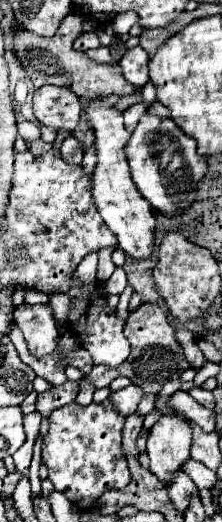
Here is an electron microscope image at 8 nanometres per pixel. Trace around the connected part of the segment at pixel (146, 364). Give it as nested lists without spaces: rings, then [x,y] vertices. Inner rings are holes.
[[[140,304],[134,312],[130,312],[128,320],[126,320],[126,326],[124,326],[124,334],[140,334],[140,342],[136,340],[130,340],[132,346],[136,348],[136,344],[140,344],[140,358],[138,358],[138,352],[132,352],[128,356],[128,360],[114,368],[114,370],[102,370],[98,366],[92,368],[92,372],[86,376],[86,380],[94,386],[95,389],[103,387],[109,387],[114,378],[118,376],[126,376],[130,378],[134,384],[138,384],[146,396],[152,396],[156,392],[162,390],[162,386],[168,382],[168,380],[176,380],[188,366],[186,362],[186,356],[184,356],[184,350],[182,346],[178,344],[176,340],[176,332],[174,328],[168,324],[168,318],[166,318],[166,312],[156,306],[156,304]]]

